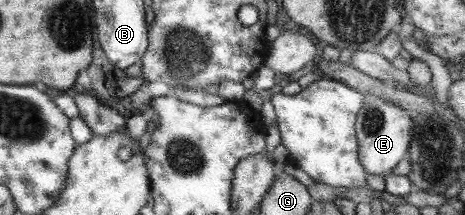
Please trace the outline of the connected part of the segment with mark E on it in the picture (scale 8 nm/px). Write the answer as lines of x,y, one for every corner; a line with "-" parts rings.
364,94
364,105
358,112
355,123
359,160
366,173
385,177
408,153
412,135
412,113
379,99
374,94

